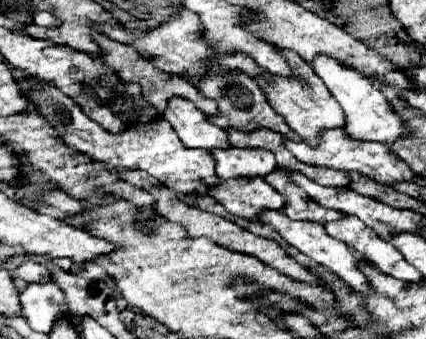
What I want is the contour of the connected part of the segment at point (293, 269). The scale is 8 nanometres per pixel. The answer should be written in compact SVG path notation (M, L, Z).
M153 186L153 188L149 190L149 194L155 198L155 212L161 214L161 216L165 216L165 218L171 220L171 222L181 224L181 226L185 228L185 232L187 232L189 238L201 238L201 236L205 236L207 240L215 242L217 246L223 246L223 248L227 248L227 250L235 250L235 252L243 252L243 254L255 256L255 258L259 258L261 262L265 262L267 266L271 266L271 268L275 268L275 270L283 272L285 276L289 276L289 278L293 278L293 280L307 282L307 284L319 284L319 280L317 280L307 268L303 268L303 266L297 264L293 258L289 258L289 256L285 254L285 250L283 250L275 240L267 240L267 238L255 236L255 234L247 232L245 228L237 226L237 224L231 222L231 220L225 220L225 218L221 218L221 216L217 216L217 214L203 212L203 210L199 210L199 208L195 208L195 206L187 206L187 204L181 202L179 198L167 196L167 194L165 194L165 186Z

